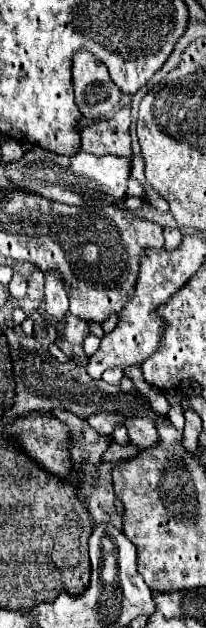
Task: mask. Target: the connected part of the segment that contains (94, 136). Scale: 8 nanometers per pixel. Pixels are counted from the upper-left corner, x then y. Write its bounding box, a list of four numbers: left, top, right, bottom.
[82,105,132,160]

